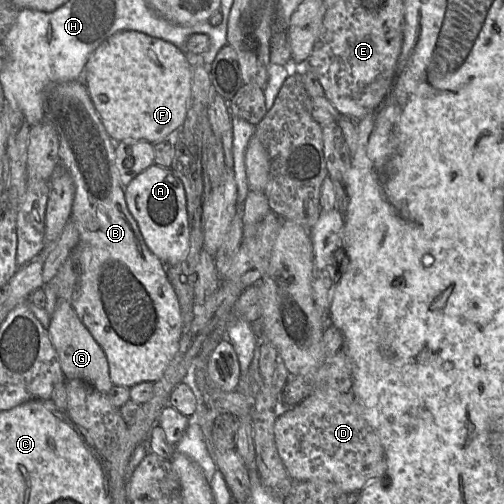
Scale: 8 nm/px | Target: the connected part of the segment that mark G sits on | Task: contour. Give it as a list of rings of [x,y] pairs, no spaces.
[[[58,298],[55,311],[47,328],[50,340],[55,348],[62,372],[67,380],[80,379],[101,393],[108,394],[113,384],[109,377],[106,356],[89,330],[77,316],[71,302]]]

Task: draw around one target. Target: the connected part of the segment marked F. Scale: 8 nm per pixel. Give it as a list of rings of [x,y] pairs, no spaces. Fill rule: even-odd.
[[[123,31],[106,39],[88,58],[82,80],[108,135],[115,141],[136,139],[152,144],[174,135],[182,128],[191,94],[193,67],[174,44],[137,31]]]

